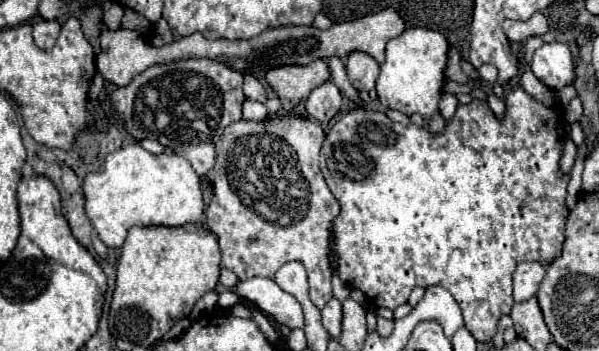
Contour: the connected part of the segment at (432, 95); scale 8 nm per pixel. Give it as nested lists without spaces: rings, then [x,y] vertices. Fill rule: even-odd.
[[[410,27],[402,35],[390,39],[386,43],[386,61],[380,65],[380,75],[376,79],[378,101],[388,109],[398,109],[406,115],[418,113],[430,119],[438,113],[448,49],[450,45],[442,33],[424,27]]]

